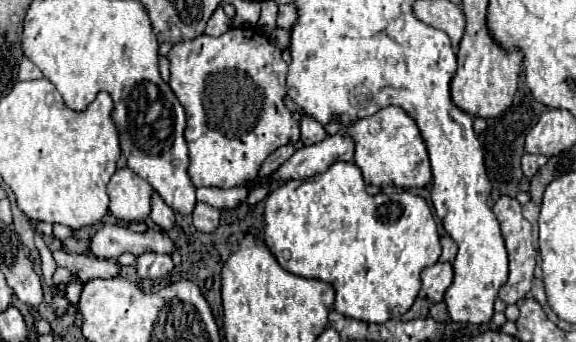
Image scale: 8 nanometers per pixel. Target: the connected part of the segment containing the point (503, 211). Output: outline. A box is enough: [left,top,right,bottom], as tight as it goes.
[492,196,536,304]

